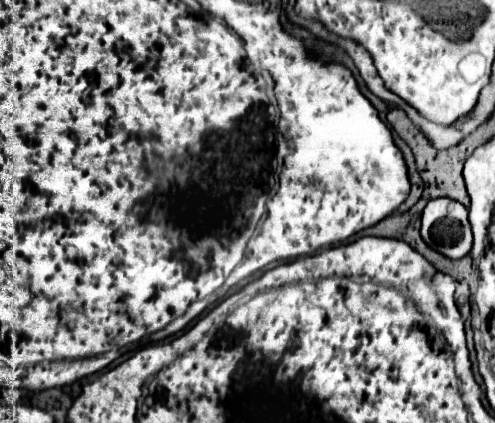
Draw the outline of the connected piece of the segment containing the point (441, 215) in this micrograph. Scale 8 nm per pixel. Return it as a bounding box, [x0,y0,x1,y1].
[422,198,472,258]

